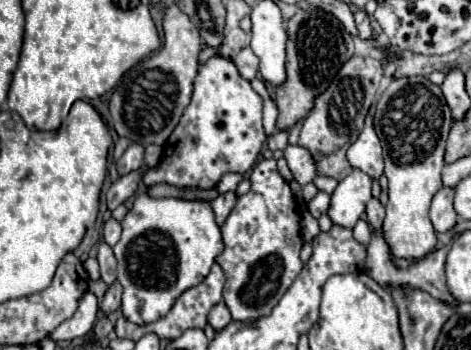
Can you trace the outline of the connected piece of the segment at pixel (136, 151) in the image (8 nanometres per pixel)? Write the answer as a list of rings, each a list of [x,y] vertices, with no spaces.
[[[131,143],[131,145],[127,147],[127,151],[121,155],[121,159],[117,161],[117,171],[119,171],[119,175],[131,173],[133,169],[141,169],[141,165],[143,165],[143,153],[145,153],[145,147],[143,147],[143,145]]]

